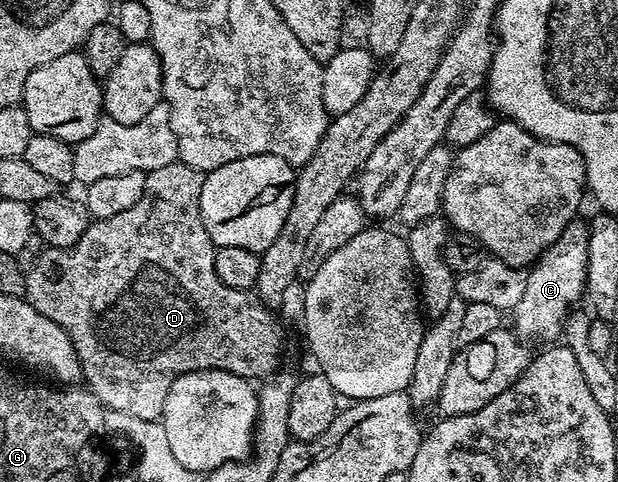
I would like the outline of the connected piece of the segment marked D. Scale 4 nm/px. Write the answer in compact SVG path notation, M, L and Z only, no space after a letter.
M179 162L147 173L144 196L138 198L138 202L134 202L130 210L122 210L122 214L114 214L111 218L92 220L86 234L78 238L73 248L45 247L32 268L26 272L23 299L27 300L30 306L34 306L38 314L46 314L46 318L50 318L50 322L60 326L70 338L80 359L80 375L83 383L89 392L98 397L105 409L122 410L134 418L160 420L164 414L166 394L174 378L182 374L198 370L226 370L230 374L244 377L249 382L260 382L271 377L281 367L280 355L284 352L284 328L276 321L276 316L272 313L275 311L265 304L255 291L234 290L226 286L214 270L217 247L213 244L210 234L206 234L206 226L202 222L200 209L204 177L205 173L199 172L197 168L191 168L188 164Z

